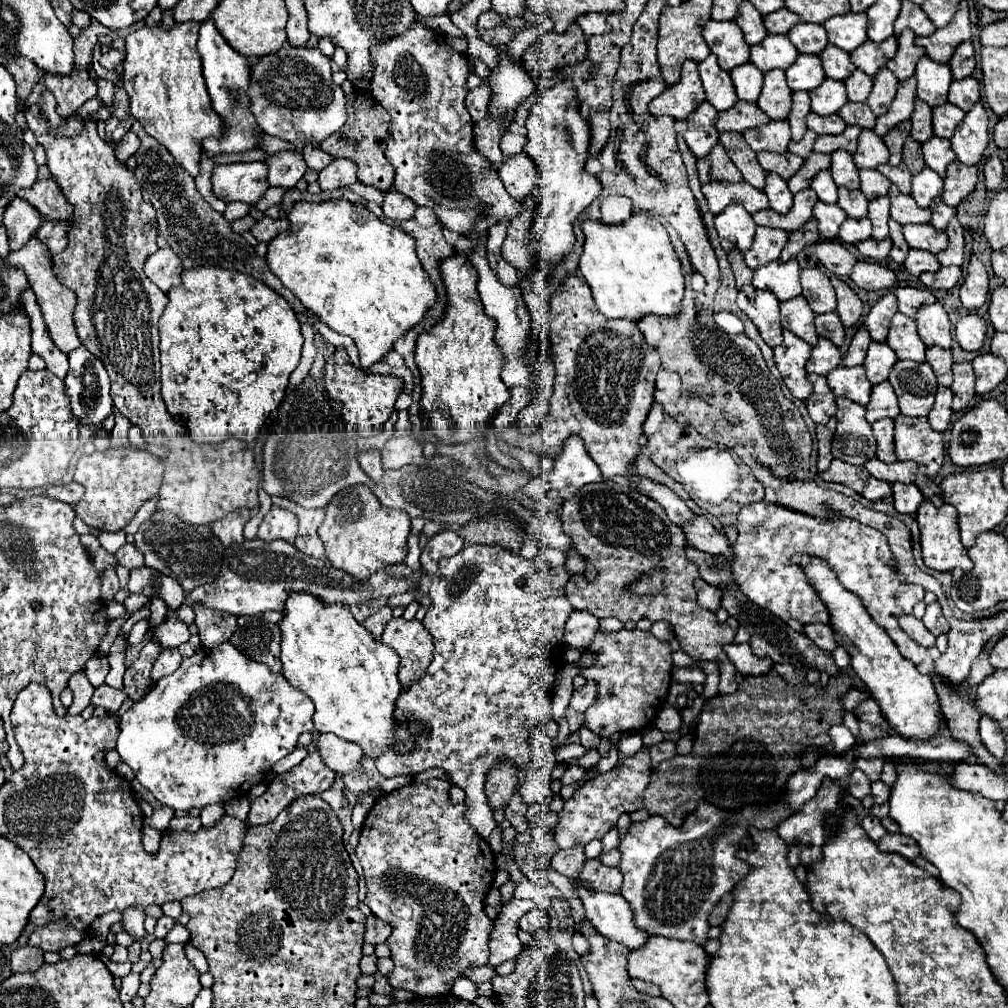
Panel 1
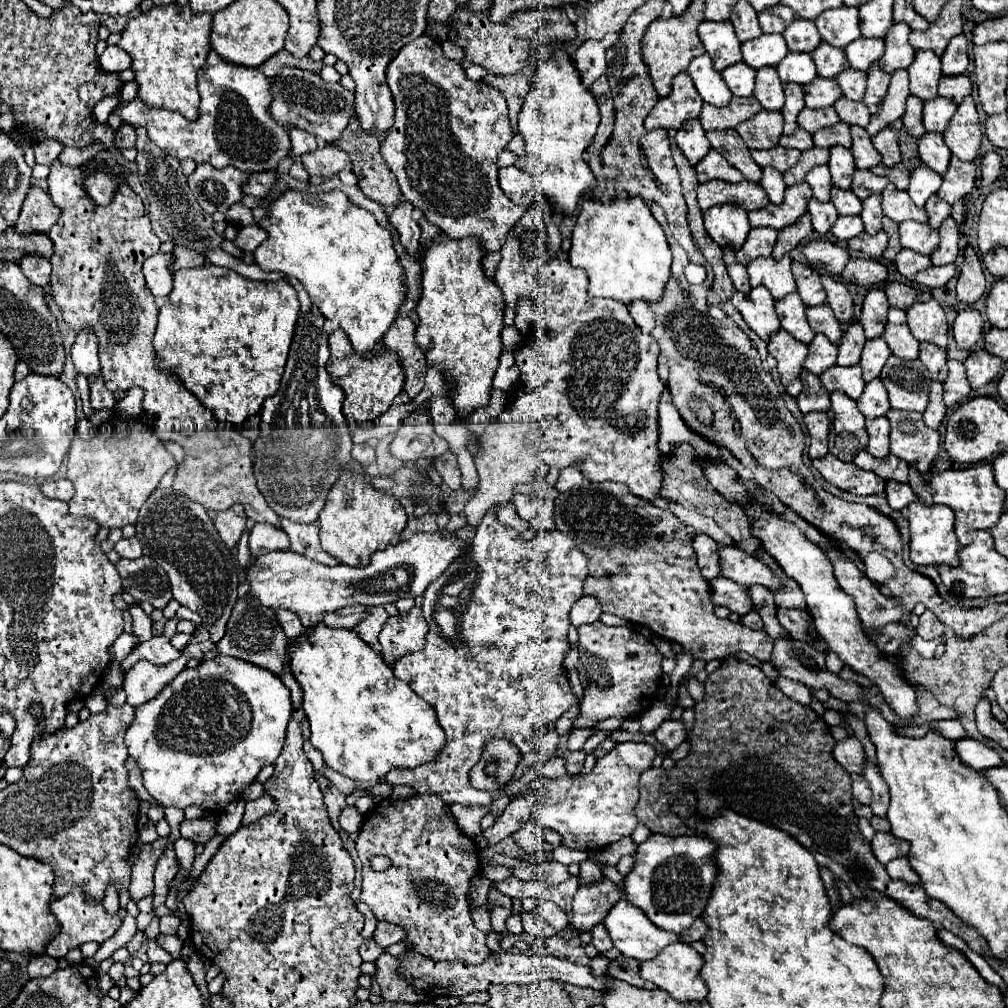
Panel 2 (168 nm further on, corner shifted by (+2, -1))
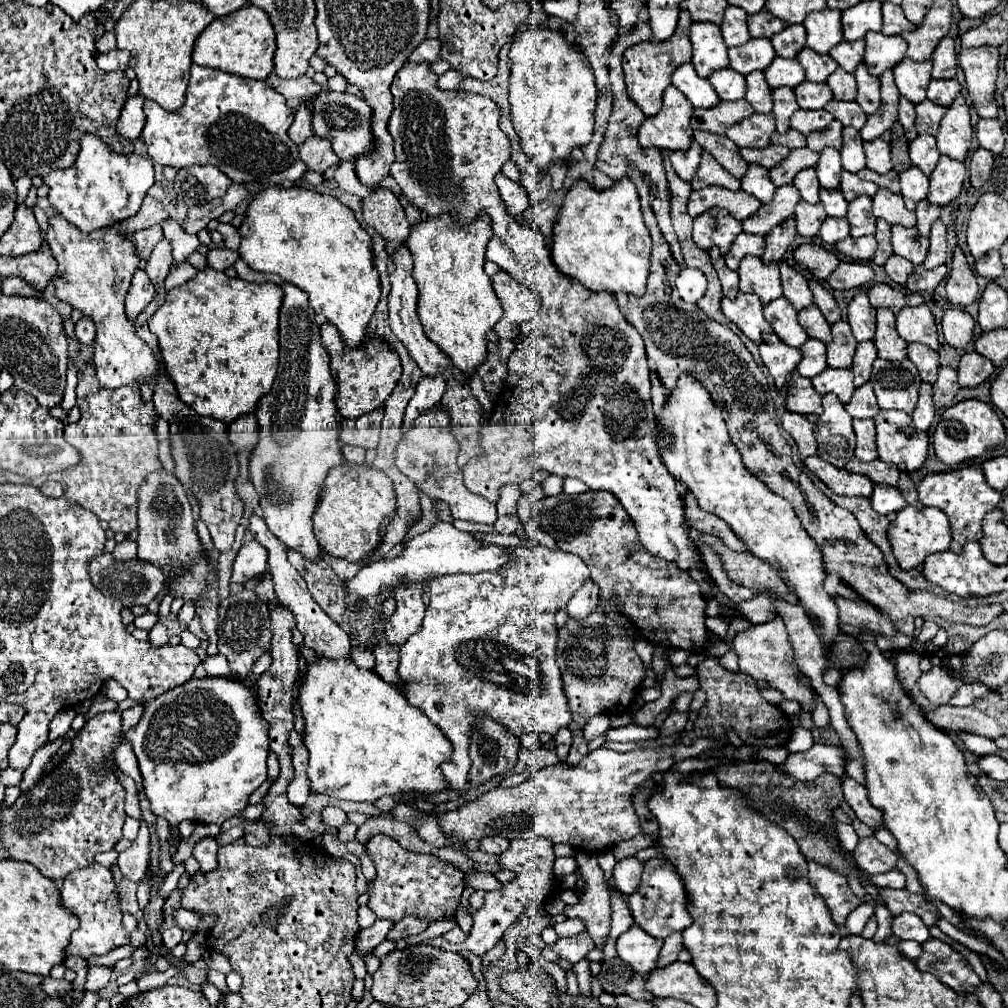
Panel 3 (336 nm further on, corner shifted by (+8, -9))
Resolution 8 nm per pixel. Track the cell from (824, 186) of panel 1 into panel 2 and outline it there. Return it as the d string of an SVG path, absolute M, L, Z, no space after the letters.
M816 166L806 174L806 182L810 184L814 198L820 202L828 202L830 200L830 188L832 188L832 178L830 178L830 170L826 166Z

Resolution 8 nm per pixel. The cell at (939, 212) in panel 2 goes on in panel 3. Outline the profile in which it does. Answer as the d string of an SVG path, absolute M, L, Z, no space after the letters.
M920 200L918 206L916 206L916 216L918 216L918 232L922 236L928 236L930 234L930 226L940 218L940 208L926 202L926 200Z

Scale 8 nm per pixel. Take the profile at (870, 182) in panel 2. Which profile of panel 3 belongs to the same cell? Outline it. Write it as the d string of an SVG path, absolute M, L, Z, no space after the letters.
M844 170L844 172L840 174L840 190L842 190L844 198L846 198L848 202L852 202L856 196L862 196L862 194L874 196L876 190L878 190L878 186L876 186L874 182L860 180L856 174L850 174L850 172Z

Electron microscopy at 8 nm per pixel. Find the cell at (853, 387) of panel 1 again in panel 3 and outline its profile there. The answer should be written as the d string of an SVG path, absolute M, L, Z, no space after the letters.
M826 368L818 376L812 378L812 386L820 394L836 394L842 404L848 404L852 394L854 394L854 384L852 384L852 372L850 370L834 370Z

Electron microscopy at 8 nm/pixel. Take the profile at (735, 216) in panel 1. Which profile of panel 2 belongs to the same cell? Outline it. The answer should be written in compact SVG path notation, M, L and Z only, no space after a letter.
M722 204L704 212L704 228L722 248L732 246L734 250L740 250L748 238L750 222L744 208L736 204Z

